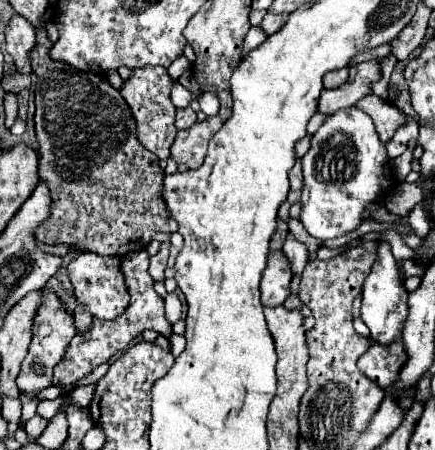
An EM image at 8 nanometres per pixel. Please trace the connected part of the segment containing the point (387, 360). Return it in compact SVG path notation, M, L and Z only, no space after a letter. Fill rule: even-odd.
M395 339L389 345L373 343L365 355L359 357L357 367L373 379L381 389L387 389L399 375L403 361L407 361L407 351L401 339Z

